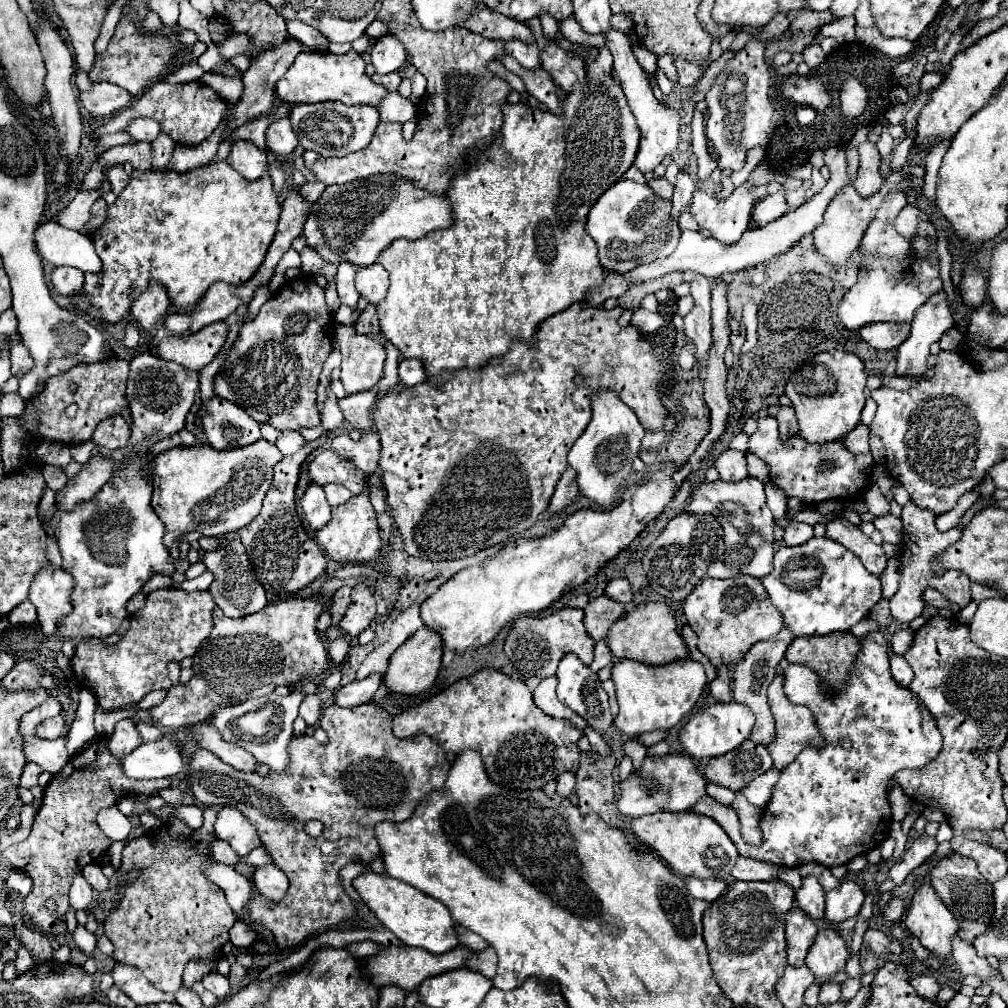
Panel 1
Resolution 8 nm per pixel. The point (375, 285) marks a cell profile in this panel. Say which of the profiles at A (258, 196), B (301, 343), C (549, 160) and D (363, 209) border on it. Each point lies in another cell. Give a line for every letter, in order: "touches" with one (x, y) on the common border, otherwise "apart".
A: apart
B: apart
C: touches (389, 280)
D: touches (366, 264)

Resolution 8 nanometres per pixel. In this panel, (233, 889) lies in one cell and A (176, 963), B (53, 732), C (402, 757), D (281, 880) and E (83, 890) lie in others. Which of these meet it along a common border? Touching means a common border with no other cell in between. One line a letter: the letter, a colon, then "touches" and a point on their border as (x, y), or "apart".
A: touches (220, 887)
B: apart
C: touches (247, 903)
D: touches (251, 883)
E: apart

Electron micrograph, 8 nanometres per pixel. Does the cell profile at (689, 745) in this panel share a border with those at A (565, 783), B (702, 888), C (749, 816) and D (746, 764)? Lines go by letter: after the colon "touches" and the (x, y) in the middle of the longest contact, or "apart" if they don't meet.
A: apart
B: apart
C: apart
D: touches (730, 750)

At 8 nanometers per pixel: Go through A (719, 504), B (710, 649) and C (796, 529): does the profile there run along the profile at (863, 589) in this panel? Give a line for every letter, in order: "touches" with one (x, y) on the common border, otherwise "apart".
A: touches (772, 563)
B: touches (772, 602)
C: touches (798, 544)

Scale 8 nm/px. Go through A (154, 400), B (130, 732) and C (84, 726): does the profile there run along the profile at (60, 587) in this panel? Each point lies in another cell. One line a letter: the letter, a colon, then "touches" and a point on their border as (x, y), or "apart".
A: touches (69, 598)
B: apart
C: apart

